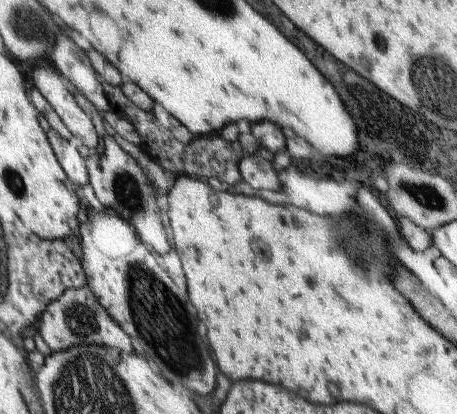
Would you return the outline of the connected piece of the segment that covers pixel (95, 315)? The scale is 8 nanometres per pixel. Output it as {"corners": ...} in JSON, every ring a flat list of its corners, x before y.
{"corners":[[88,285,81,289,71,288,62,299,52,303,38,328,54,352,68,350,78,344,116,346,130,354,136,350,134,338,124,332,124,327,104,308,96,293]]}

